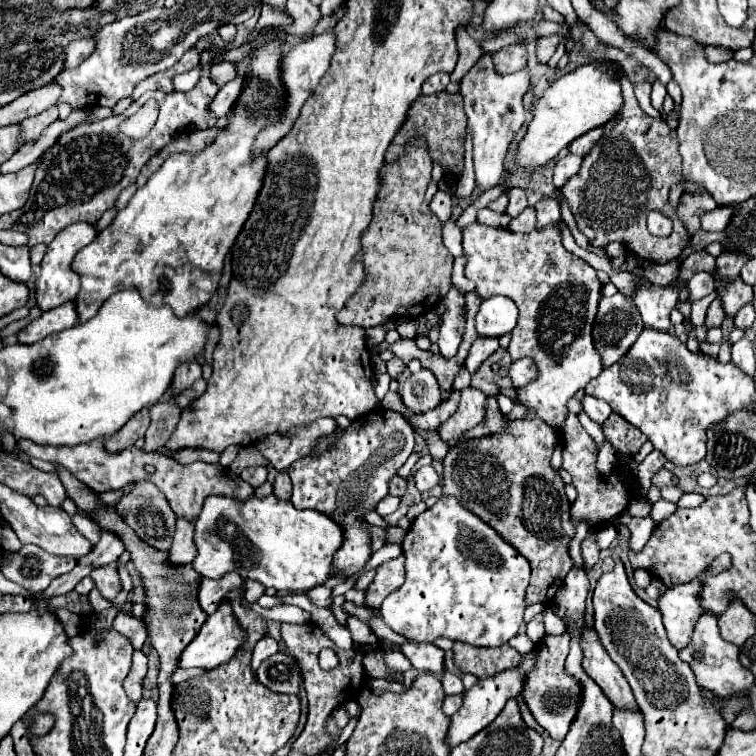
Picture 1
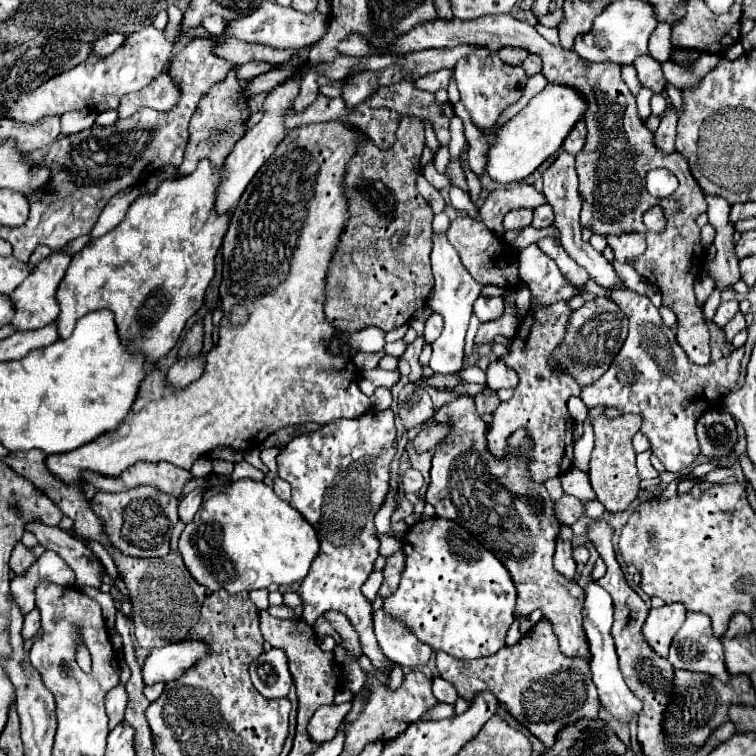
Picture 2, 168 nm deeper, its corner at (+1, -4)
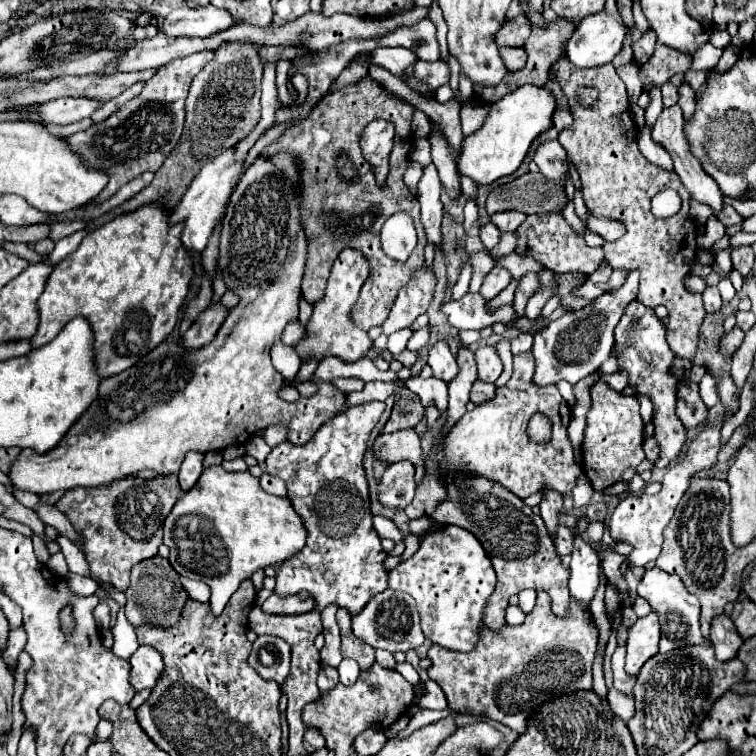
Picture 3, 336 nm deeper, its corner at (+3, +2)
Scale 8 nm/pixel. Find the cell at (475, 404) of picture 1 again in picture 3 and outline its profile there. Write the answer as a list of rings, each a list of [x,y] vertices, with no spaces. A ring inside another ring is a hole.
[[[397,430],[393,434],[381,434],[373,450],[379,458],[387,462],[397,462],[397,460],[409,460],[415,466],[415,482],[419,486],[425,474],[424,458],[421,446],[419,446],[419,436],[415,430]]]

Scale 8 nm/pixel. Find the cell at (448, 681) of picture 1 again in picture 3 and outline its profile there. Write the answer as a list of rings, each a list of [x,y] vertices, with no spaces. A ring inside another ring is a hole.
[[[427,680],[425,686],[427,686],[427,692],[419,700],[419,706],[429,708],[429,710],[445,710],[447,708],[447,698],[445,698],[441,686],[435,680]]]

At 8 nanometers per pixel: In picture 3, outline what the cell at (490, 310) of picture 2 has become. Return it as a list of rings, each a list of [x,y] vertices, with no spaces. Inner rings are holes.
[[[495,266],[483,280],[483,286],[479,290],[479,294],[483,296],[483,300],[491,300],[495,298],[507,284],[511,282],[511,272],[507,268],[501,268],[501,266]]]

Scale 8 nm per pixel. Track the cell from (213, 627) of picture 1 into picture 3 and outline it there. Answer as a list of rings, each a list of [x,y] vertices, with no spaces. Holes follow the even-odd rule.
[[[139,646],[139,650],[129,658],[131,664],[131,678],[135,690],[153,688],[163,672],[163,658],[161,652],[153,646]]]

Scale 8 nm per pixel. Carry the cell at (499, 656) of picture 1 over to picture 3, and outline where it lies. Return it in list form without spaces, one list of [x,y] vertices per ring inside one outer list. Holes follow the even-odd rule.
[[[537,592],[537,606],[527,614],[521,626],[505,626],[501,632],[485,628],[481,644],[473,652],[449,652],[437,644],[429,648],[429,678],[441,684],[449,708],[459,714],[489,716],[523,734],[533,710],[563,692],[579,692],[593,688],[591,666],[597,650],[597,630],[591,620],[571,604],[567,620],[559,620],[551,612],[547,592]]]

